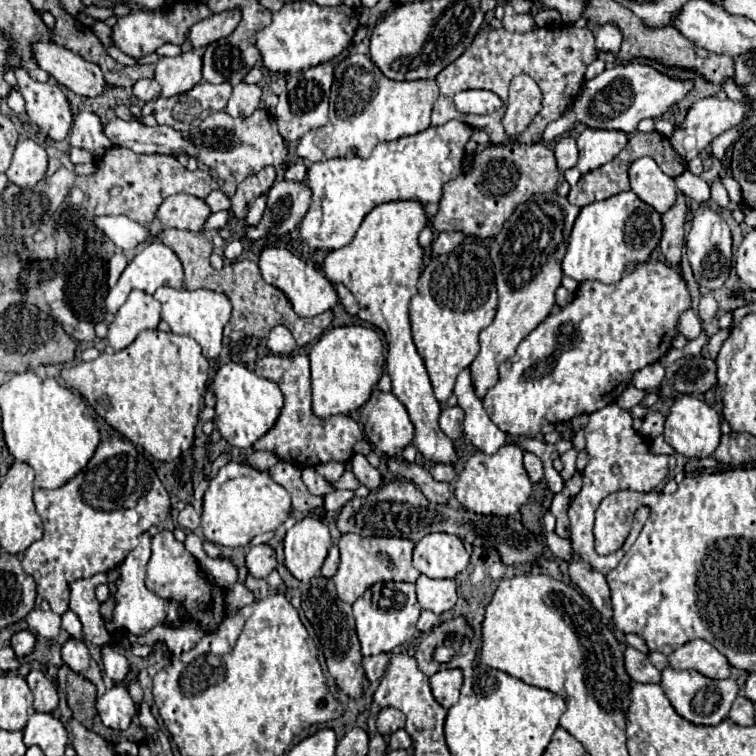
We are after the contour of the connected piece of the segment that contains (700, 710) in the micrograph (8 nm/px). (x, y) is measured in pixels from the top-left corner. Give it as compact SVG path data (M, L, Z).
M670 666L664 668L662 672L662 680L660 680L660 686L666 694L666 698L670 700L670 704L674 706L674 710L694 722L694 724L706 724L706 726L714 726L718 722L722 722L730 708L732 708L732 702L736 700L738 696L738 684L736 680L732 678L726 678L726 680L714 680L714 678L708 678L696 670L672 670Z

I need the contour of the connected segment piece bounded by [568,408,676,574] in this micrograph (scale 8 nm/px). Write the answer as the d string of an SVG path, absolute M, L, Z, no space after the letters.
M602 408L602 410L592 412L590 422L586 424L584 432L586 432L586 452L590 458L582 472L582 488L576 494L576 498L572 500L572 504L569 504L570 540L574 546L574 552L584 562L588 562L598 572L608 574L612 568L616 568L620 558L634 544L636 536L640 534L640 530L649 517L650 510L648 507L640 507L636 511L628 538L618 552L608 554L608 556L598 556L594 550L594 534L592 534L596 508L608 494L612 494L616 490L626 490L626 488L654 490L674 470L676 462L674 462L674 456L650 452L648 440L644 440L644 436L640 436L640 432L636 432L632 428L632 414L630 414L630 410L624 410L624 408Z

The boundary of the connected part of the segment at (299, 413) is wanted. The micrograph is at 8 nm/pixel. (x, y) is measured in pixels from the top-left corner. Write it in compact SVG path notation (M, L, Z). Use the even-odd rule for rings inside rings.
M266 354L256 362L256 374L262 378L268 378L276 382L284 394L284 406L272 430L266 432L266 438L256 440L252 446L254 450L268 450L276 454L280 460L290 462L298 468L318 466L326 462L348 462L354 456L354 444L364 438L360 424L344 414L318 418L312 412L310 406L310 362L308 356L296 354L296 356L276 356Z

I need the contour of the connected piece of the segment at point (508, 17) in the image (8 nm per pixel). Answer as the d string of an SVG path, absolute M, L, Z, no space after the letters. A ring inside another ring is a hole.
M510 4L504 6L504 18L502 18L502 26L508 30L508 32L528 32L532 30L536 24L534 24L534 18L530 14L516 14L514 8Z

